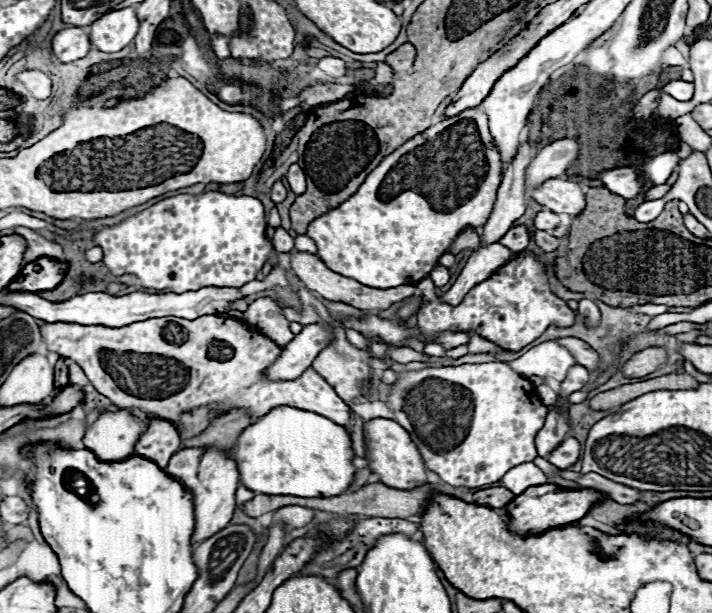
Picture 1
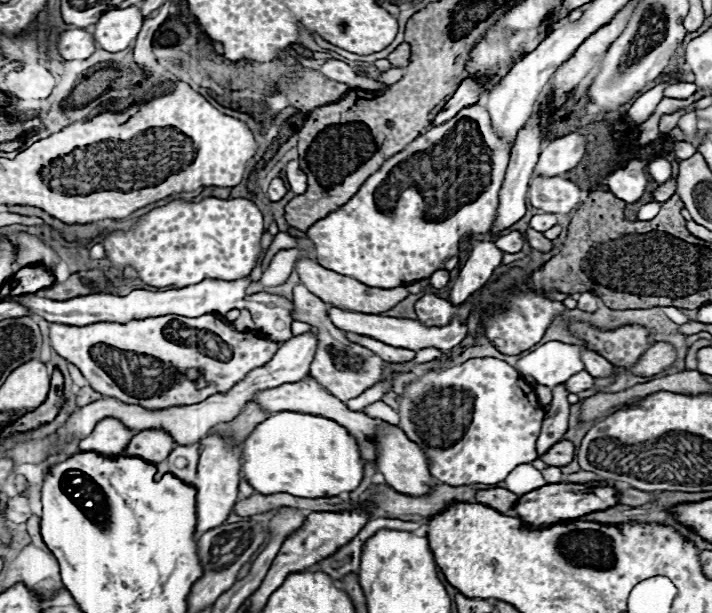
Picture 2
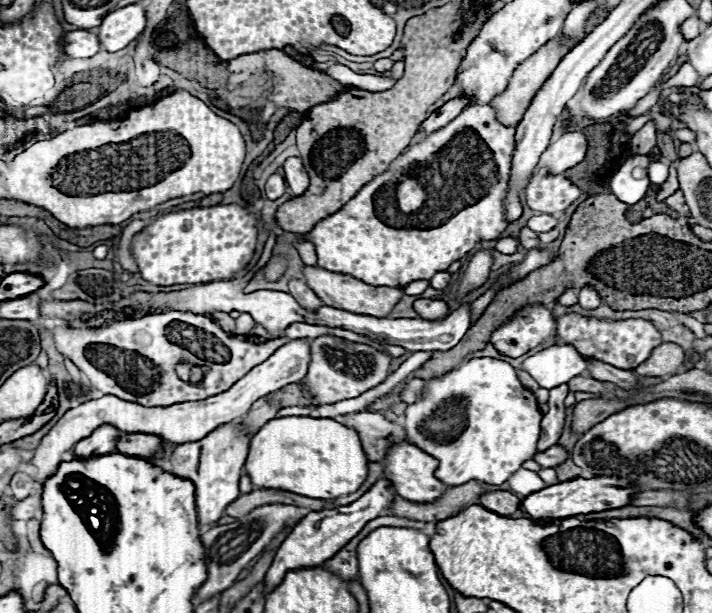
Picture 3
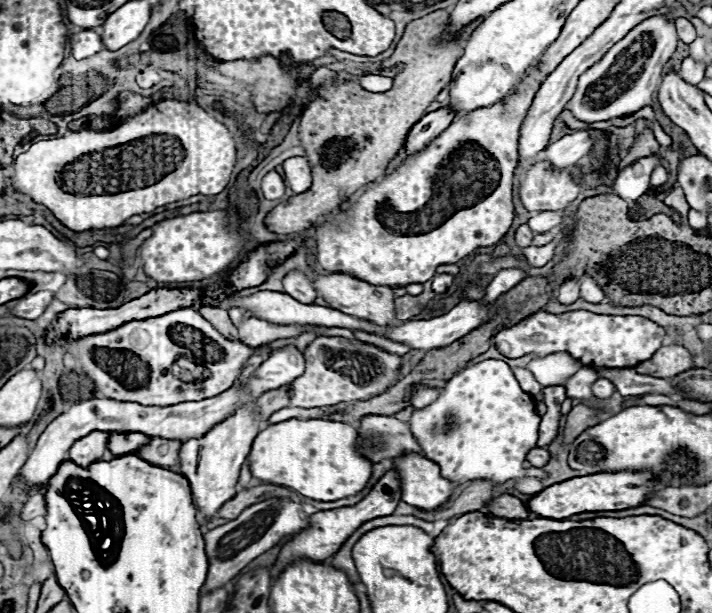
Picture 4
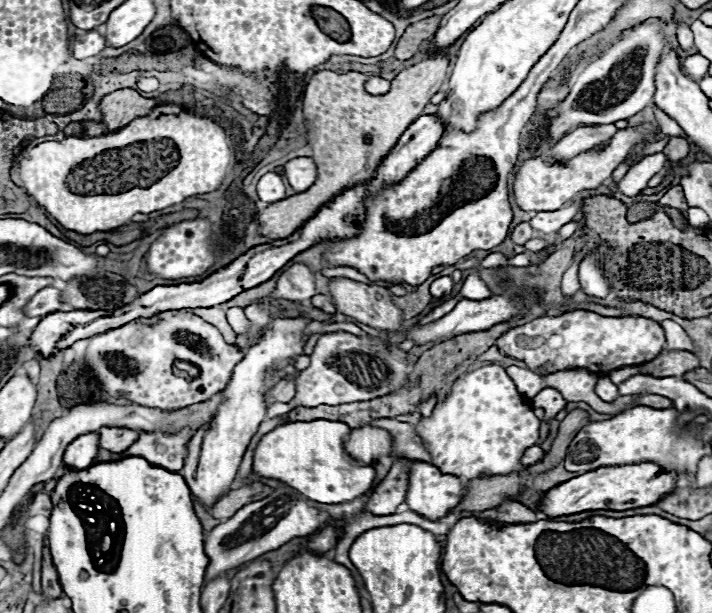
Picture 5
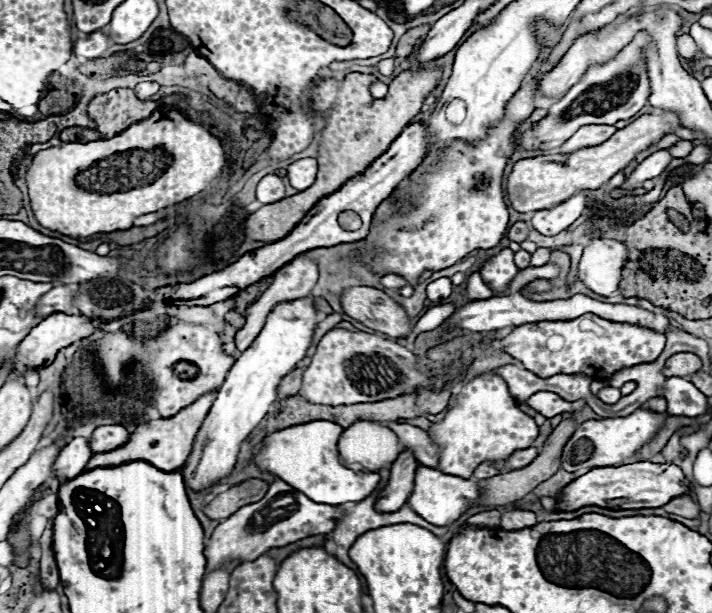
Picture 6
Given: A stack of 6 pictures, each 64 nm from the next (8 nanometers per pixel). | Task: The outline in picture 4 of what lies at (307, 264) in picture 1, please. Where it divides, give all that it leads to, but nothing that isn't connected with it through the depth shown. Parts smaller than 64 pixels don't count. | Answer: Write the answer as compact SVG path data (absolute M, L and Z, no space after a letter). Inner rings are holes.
M320 269L318 273L328 275L318 276L318 280L314 280L314 288L330 304L330 308L348 312L350 316L360 316L360 320L372 320L372 324L396 324L396 310L394 310L396 296L390 286L372 286L348 274L331 274L333 272L323 269Z

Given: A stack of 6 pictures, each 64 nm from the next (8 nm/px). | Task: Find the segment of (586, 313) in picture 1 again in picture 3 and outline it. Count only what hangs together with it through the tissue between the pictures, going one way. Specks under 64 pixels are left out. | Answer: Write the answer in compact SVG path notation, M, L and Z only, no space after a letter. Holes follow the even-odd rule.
M584 286L582 290L580 290L580 298L578 298L578 302L580 302L580 306L584 306L584 308L588 308L588 310L592 310L592 308L596 308L596 306L600 306L600 296L598 296L598 292L594 290L594 288L588 288L588 286Z

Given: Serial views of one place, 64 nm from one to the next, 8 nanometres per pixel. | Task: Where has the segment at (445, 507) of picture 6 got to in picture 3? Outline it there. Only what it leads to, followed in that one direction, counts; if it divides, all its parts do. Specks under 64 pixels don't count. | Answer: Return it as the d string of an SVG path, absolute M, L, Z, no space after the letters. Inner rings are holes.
M402 442L392 446L384 462L384 476L392 480L404 500L430 504L444 496L448 488L434 476L438 462L414 444Z

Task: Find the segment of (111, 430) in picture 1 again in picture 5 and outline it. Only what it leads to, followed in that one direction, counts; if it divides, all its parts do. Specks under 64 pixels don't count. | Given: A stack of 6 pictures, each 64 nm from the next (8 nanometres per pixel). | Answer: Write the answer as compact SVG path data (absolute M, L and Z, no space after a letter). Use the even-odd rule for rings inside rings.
M84 434L72 440L68 444L64 456L62 456L62 466L70 470L86 470L90 468L90 462L98 456L98 434Z

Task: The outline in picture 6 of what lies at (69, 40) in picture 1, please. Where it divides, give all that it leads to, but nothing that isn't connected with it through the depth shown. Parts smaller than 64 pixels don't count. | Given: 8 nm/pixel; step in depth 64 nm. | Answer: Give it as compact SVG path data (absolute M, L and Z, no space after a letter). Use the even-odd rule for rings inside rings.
M92 32L88 34L86 38L80 38L76 40L76 46L74 46L74 52L78 56L84 56L84 58L102 58L104 50L108 48L110 40L104 32Z

